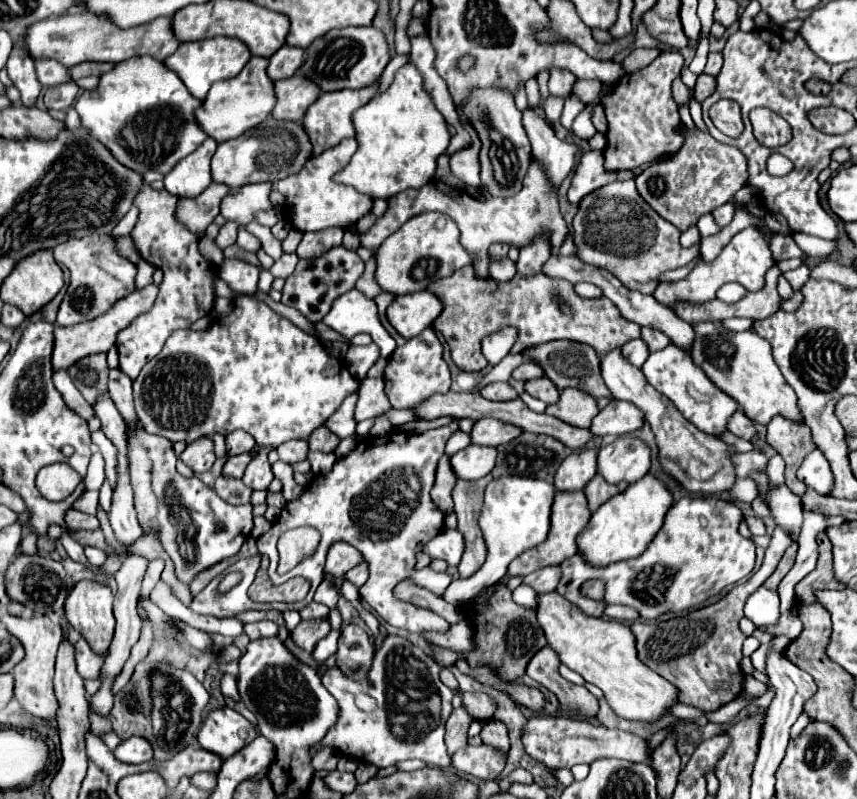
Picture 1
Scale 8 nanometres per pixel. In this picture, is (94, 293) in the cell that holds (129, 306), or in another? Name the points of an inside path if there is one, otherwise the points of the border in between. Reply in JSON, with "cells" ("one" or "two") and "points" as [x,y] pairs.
{"cells":"two","points":[[56,325],[67,327],[94,320],[96,317],[109,312],[119,300],[129,296],[135,290]]}

